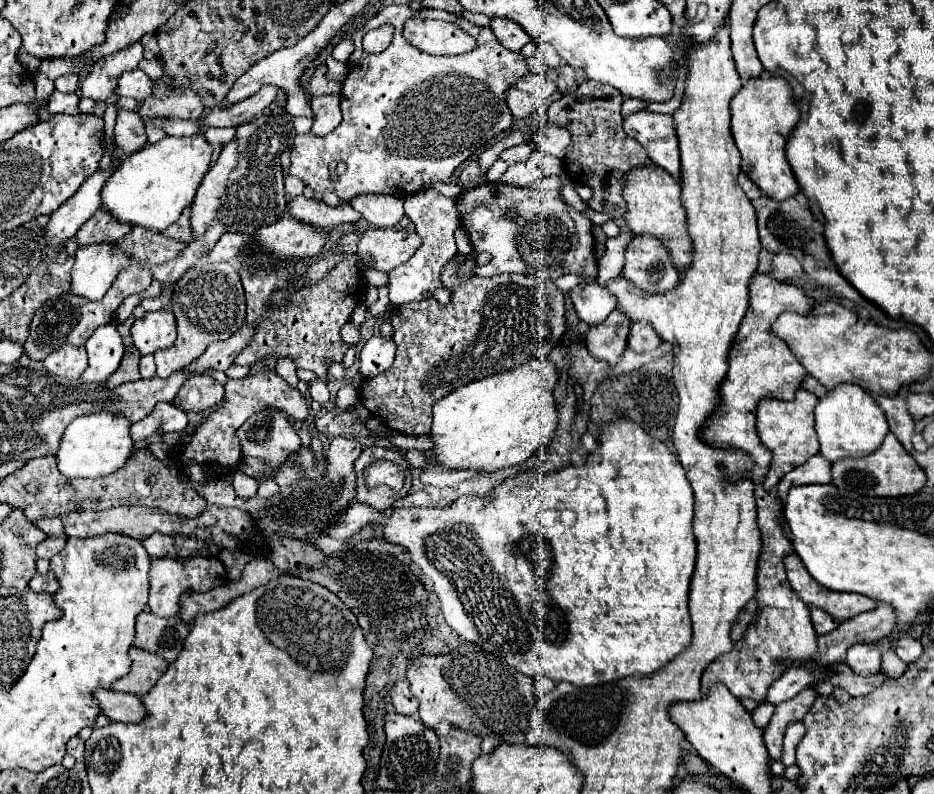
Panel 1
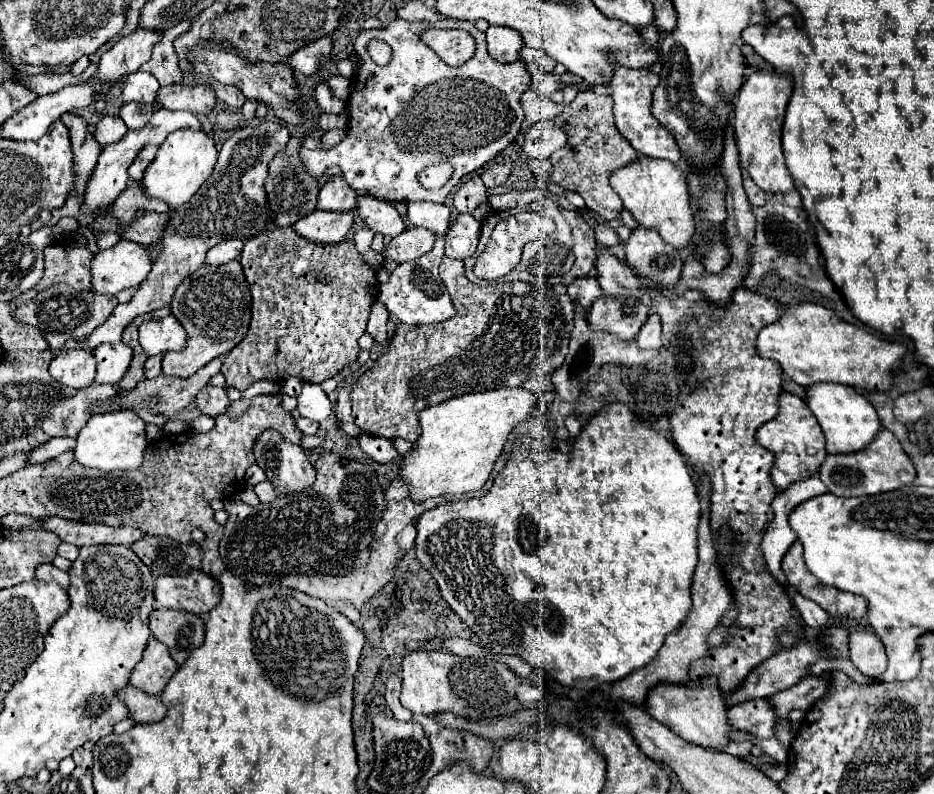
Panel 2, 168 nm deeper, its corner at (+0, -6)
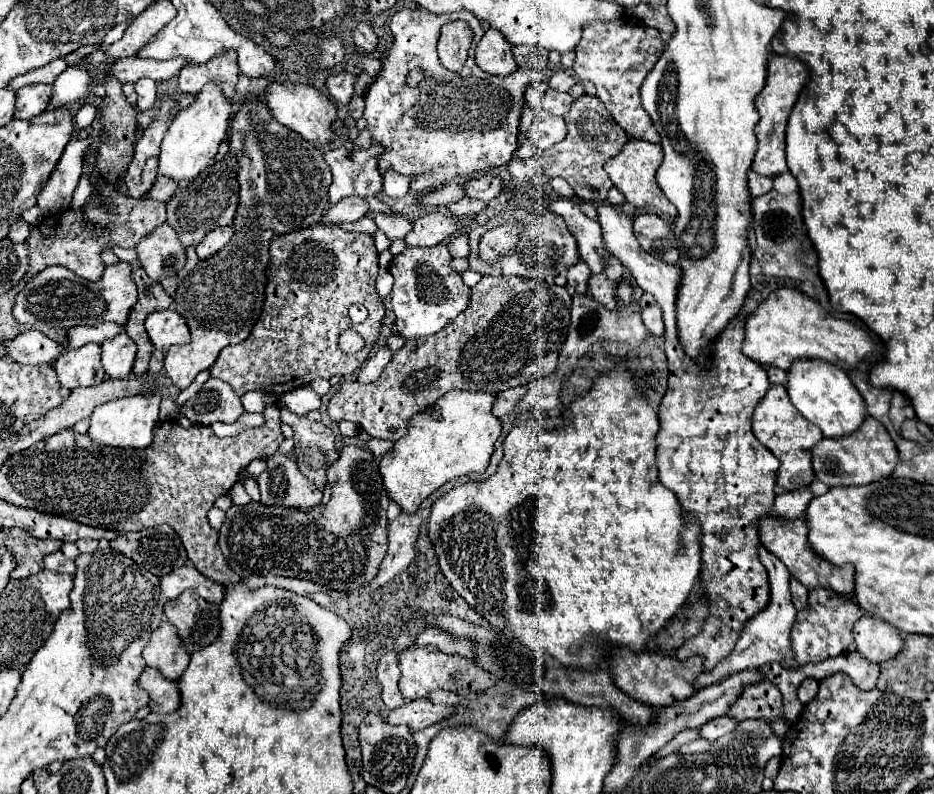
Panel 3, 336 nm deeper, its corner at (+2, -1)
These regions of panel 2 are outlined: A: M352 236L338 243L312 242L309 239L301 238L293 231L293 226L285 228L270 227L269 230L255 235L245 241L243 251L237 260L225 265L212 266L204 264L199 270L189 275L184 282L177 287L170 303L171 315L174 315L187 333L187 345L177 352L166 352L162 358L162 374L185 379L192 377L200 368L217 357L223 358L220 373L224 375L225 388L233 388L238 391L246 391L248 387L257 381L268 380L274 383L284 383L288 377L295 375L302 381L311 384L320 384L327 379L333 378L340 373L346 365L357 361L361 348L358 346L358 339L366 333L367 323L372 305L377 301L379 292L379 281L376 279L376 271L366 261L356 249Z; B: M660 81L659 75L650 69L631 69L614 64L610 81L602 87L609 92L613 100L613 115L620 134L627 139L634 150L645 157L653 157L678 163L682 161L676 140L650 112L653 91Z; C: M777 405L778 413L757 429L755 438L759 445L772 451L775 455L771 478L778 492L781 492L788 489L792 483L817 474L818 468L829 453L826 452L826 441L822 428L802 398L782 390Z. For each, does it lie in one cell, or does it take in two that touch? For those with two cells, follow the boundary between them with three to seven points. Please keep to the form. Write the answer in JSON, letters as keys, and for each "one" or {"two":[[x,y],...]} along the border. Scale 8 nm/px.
{"A":{"two":[[238,259],[251,294],[250,319],[247,332],[239,343],[231,348],[223,357]]},"B":"one","C":"one"}

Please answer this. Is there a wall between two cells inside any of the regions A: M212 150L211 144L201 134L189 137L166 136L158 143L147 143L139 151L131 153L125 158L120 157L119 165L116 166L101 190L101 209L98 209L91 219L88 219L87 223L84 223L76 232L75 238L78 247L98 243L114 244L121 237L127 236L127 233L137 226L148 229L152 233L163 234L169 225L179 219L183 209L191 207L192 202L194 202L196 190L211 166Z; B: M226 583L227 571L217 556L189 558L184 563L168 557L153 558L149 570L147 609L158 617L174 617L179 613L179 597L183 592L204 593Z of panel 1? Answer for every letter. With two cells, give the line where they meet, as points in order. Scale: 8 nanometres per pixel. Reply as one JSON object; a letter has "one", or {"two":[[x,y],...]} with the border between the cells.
{"A":{"two":[[101,209],[103,208],[118,221],[129,224],[132,227]]},"B":"one"}

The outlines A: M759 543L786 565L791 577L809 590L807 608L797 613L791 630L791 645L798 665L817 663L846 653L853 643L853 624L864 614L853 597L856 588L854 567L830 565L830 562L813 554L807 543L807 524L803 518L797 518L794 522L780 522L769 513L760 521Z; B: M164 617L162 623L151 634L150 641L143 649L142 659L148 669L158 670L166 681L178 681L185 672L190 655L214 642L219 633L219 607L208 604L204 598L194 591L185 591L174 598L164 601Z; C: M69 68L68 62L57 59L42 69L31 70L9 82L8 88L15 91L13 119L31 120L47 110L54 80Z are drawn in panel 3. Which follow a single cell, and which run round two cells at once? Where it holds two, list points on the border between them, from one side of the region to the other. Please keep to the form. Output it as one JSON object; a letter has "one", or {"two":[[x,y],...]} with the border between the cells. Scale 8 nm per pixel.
{"A":{"two":[[809,590],[814,588],[832,589],[842,596],[852,597]]},"B":{"two":[[164,620],[173,627],[180,644],[189,653]]},"C":{"two":[[50,84],[30,83],[19,87],[15,91]]}}

